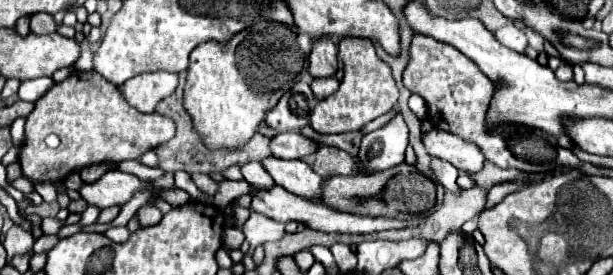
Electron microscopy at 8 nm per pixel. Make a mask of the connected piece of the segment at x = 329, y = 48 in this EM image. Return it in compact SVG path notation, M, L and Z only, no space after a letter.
M320 36L320 40L312 40L312 52L310 52L310 76L334 76L338 68L338 48L328 36Z

